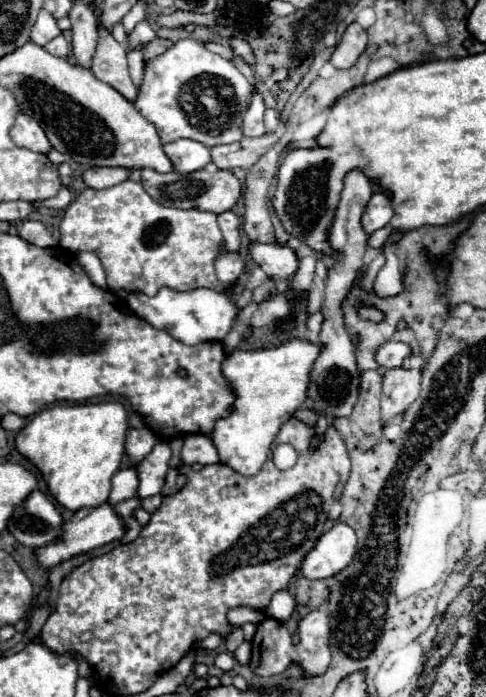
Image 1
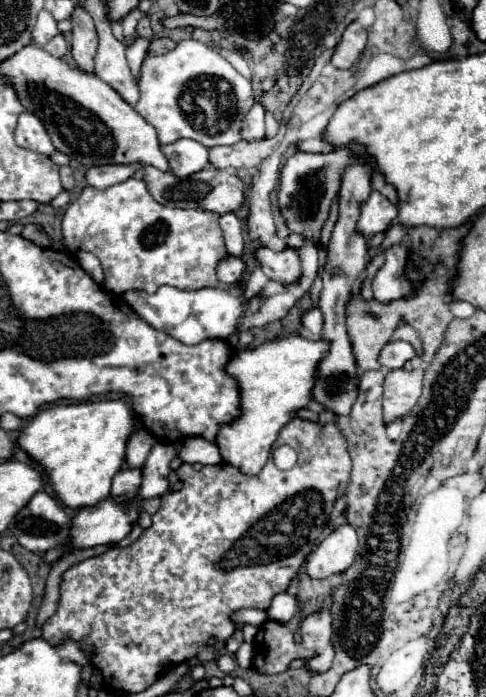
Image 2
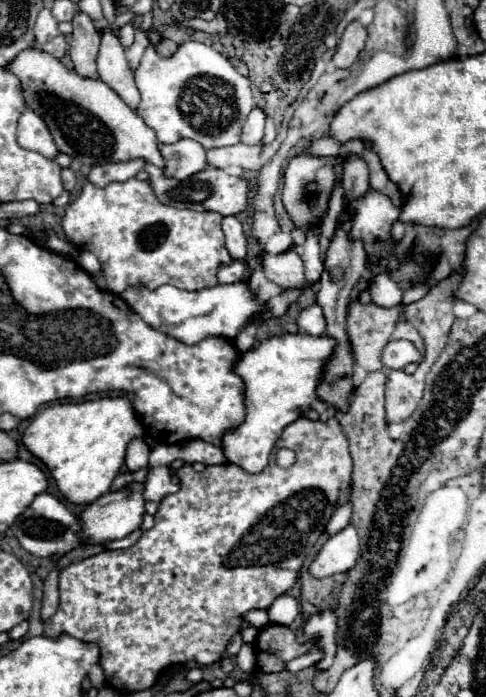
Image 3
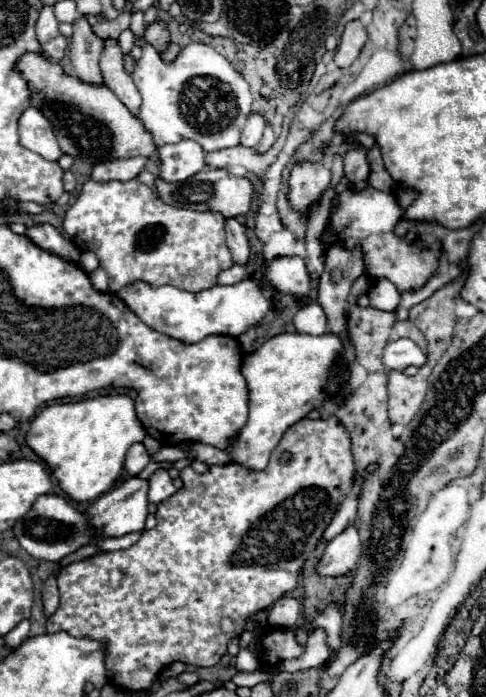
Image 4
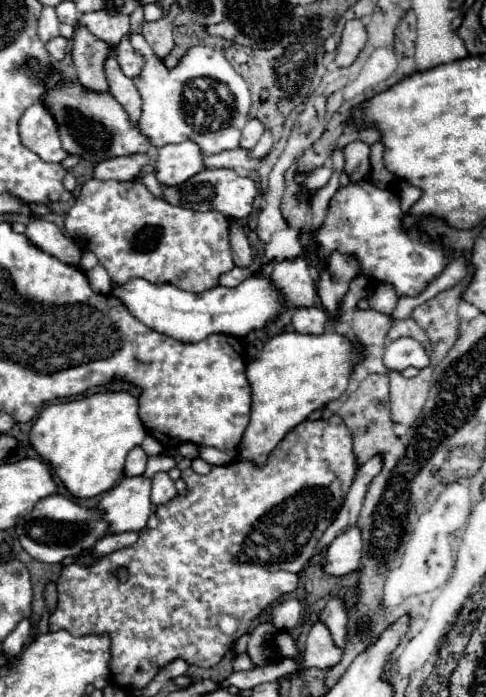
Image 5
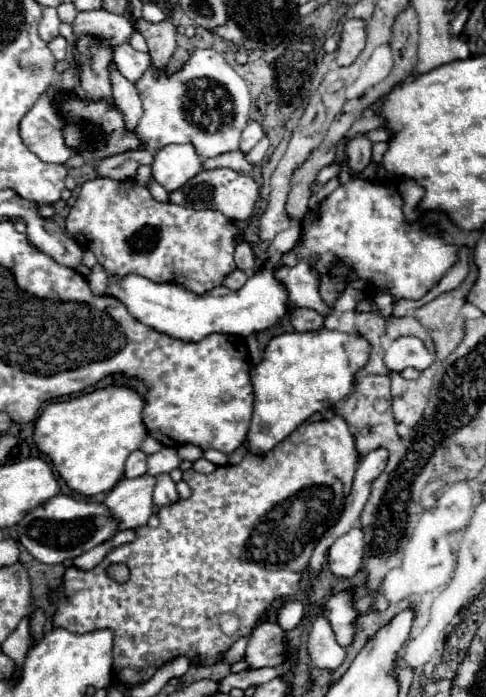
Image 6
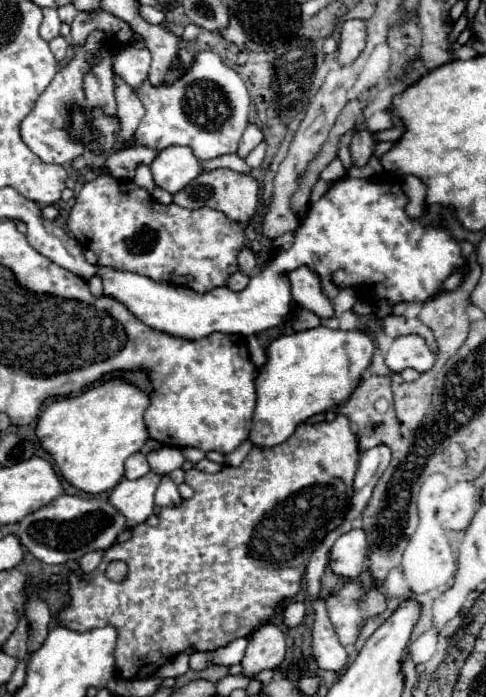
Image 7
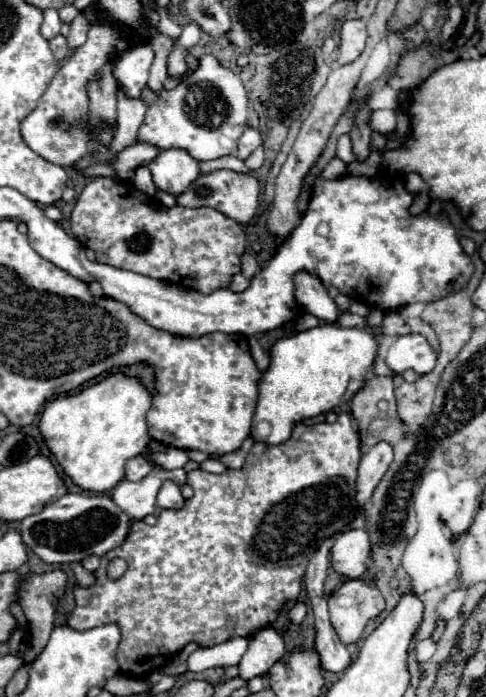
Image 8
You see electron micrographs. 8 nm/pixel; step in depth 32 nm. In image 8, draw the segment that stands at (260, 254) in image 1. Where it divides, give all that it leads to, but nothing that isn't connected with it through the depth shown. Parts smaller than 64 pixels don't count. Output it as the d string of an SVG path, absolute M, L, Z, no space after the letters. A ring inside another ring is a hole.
M296 272L294 276L294 296L296 302L310 314L314 314L320 320L332 322L338 318L338 310L334 300L328 296L326 288L322 286L316 276L310 272Z

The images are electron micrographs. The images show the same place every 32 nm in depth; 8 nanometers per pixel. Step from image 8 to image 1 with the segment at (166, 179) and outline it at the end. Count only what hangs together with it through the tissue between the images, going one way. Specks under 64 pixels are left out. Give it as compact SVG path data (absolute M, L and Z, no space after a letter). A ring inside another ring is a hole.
M176 140L170 144L164 144L164 152L172 160L176 172L182 172L182 174L200 170L212 160L210 148L196 140Z

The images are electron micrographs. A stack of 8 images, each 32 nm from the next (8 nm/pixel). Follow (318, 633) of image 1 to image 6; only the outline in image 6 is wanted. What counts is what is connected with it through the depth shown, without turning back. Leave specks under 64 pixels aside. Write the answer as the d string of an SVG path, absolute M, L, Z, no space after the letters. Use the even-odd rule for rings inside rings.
M350 592L334 594L325 604L324 615L329 620L338 644L342 647L352 642L352 624L356 618L356 610L352 608Z

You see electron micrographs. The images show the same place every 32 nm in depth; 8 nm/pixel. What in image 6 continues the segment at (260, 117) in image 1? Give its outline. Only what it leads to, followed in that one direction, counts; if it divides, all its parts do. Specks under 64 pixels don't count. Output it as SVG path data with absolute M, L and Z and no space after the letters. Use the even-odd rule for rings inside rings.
M250 120L248 126L246 126L244 132L242 132L242 138L240 138L240 150L242 150L244 154L248 154L248 152L258 144L258 140L260 140L262 136L264 136L262 126L256 124L256 120Z

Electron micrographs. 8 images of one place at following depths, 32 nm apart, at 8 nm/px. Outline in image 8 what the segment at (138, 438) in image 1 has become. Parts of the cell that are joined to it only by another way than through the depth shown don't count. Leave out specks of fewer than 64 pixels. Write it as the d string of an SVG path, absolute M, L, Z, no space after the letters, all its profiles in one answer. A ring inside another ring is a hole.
M140 454L140 456L134 456L132 460L128 460L128 464L126 464L126 474L132 474L132 480L136 482L136 480L140 480L140 478L144 478L148 472L152 470L152 466L148 464L148 460Z

